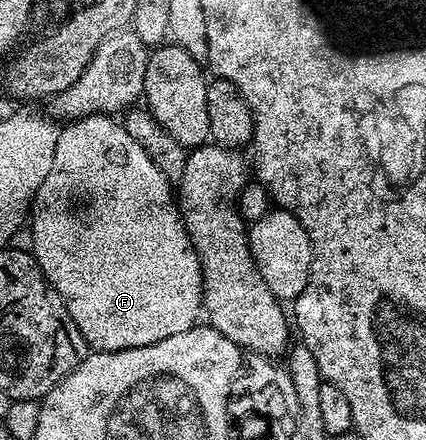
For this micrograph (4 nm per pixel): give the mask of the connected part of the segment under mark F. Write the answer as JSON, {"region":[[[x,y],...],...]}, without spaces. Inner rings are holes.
{"region":[[[89,115],[85,119],[75,119],[66,122],[64,126],[60,128],[60,135],[55,145],[54,160],[51,163],[51,169],[47,177],[44,178],[43,183],[39,185],[37,195],[32,199],[31,206],[31,223],[33,219],[33,247],[31,246],[31,254],[37,258],[37,263],[41,266],[41,272],[44,273],[46,279],[49,280],[49,286],[55,288],[57,292],[61,294],[61,299],[65,303],[67,313],[71,317],[73,326],[79,329],[79,333],[83,333],[86,343],[89,344],[90,348],[94,352],[99,351],[126,351],[127,349],[135,349],[136,347],[146,347],[152,343],[158,343],[163,341],[167,337],[175,337],[175,333],[183,333],[187,329],[191,329],[199,319],[199,307],[198,307],[198,292],[195,290],[195,268],[198,266],[197,254],[193,252],[193,246],[189,240],[189,235],[185,232],[185,222],[181,220],[181,212],[175,206],[175,195],[171,190],[171,184],[168,179],[163,177],[163,173],[159,173],[159,169],[151,161],[151,157],[147,157],[147,153],[140,147],[137,142],[126,133],[124,126],[120,122],[116,123],[116,118],[108,115]]]}

